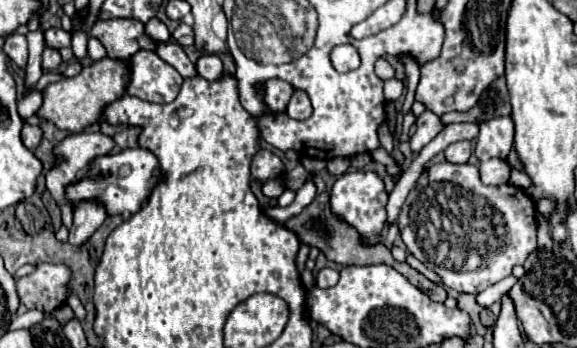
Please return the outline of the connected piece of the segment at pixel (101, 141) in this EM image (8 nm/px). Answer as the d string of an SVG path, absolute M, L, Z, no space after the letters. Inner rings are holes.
M82 132L66 136L54 148L60 160L58 166L46 174L46 186L54 200L60 200L58 206L62 210L62 222L66 224L66 228L70 228L72 224L72 208L70 202L64 198L64 184L78 180L88 170L88 164L94 158L110 154L114 146L116 142L112 136L106 136L102 132Z

